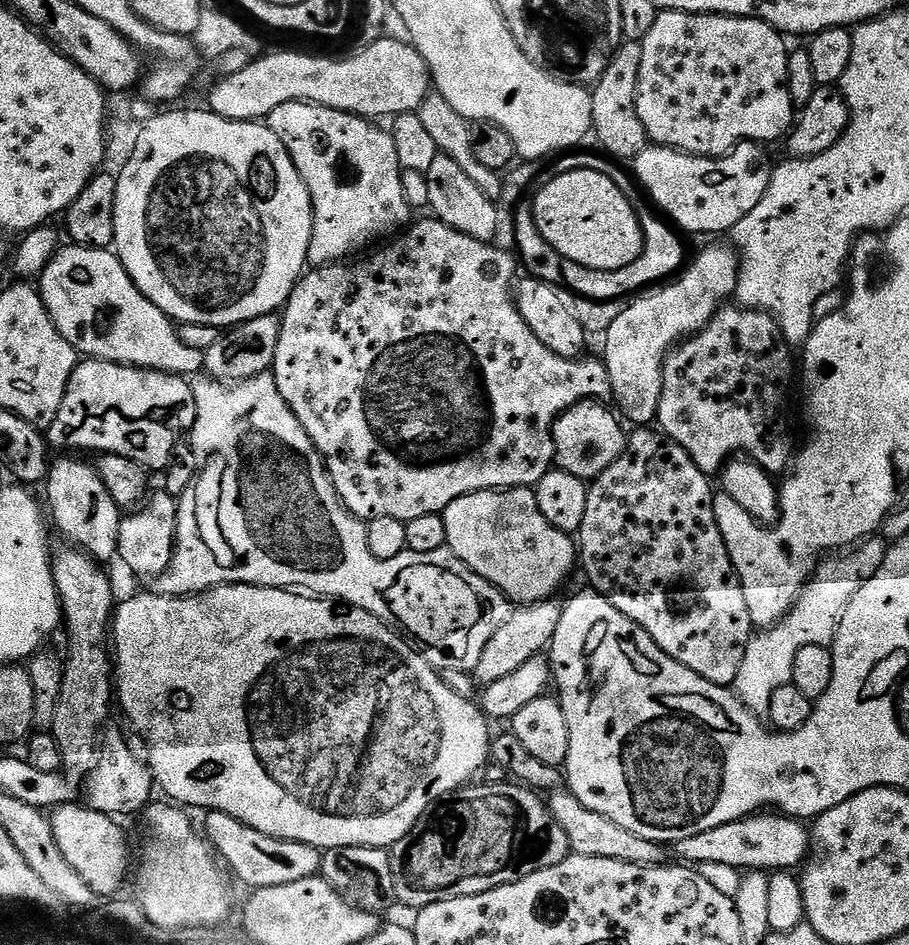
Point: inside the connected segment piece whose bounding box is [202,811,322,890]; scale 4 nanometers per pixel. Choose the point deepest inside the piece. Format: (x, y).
(256, 859)

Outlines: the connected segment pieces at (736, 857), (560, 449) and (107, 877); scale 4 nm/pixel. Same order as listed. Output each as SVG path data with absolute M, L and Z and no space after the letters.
M772 814L745 816L743 820L735 820L729 824L714 826L714 830L694 834L694 838L682 838L682 842L674 845L674 852L677 852L684 859L681 861L688 866L719 862L725 866L734 866L737 870L799 869L810 856L809 829L791 816L768 815Z
M579 400L552 423L552 438L556 451L554 464L559 471L591 482L598 474L602 474L602 470L606 470L606 466L610 466L610 462L614 462L614 458L618 458L618 454L622 454L626 443L625 425L621 417L608 407L604 402Z
M65 802L51 813L54 842L66 857L66 862L78 870L78 875L94 890L97 897L112 898L128 876L128 840L111 816L95 812L83 803Z

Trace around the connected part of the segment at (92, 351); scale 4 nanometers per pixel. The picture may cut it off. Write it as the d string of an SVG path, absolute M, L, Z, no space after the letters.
M79 246L61 247L40 273L38 291L58 334L62 334L62 338L66 338L66 342L70 342L70 346L74 346L81 357L129 364L132 368L152 368L155 372L169 372L171 376L181 378L191 377L195 368L200 370L204 367L203 353L181 342L173 321L140 293L115 251Z

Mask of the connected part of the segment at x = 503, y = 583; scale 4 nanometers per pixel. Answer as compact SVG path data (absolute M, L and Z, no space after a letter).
M502 488L466 494L442 513L446 522L446 547L472 573L503 592L513 605L551 600L578 564L578 544L569 533L550 526L538 510L532 488Z

